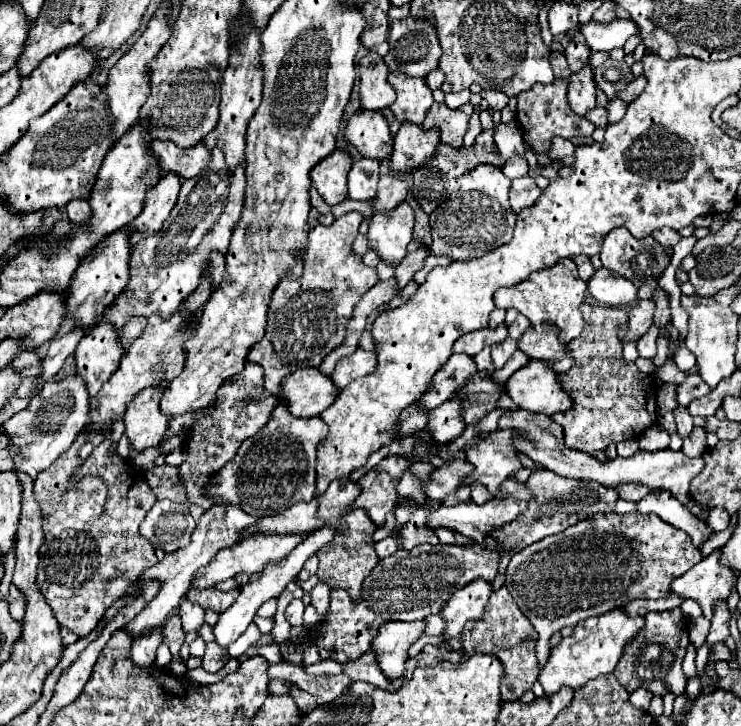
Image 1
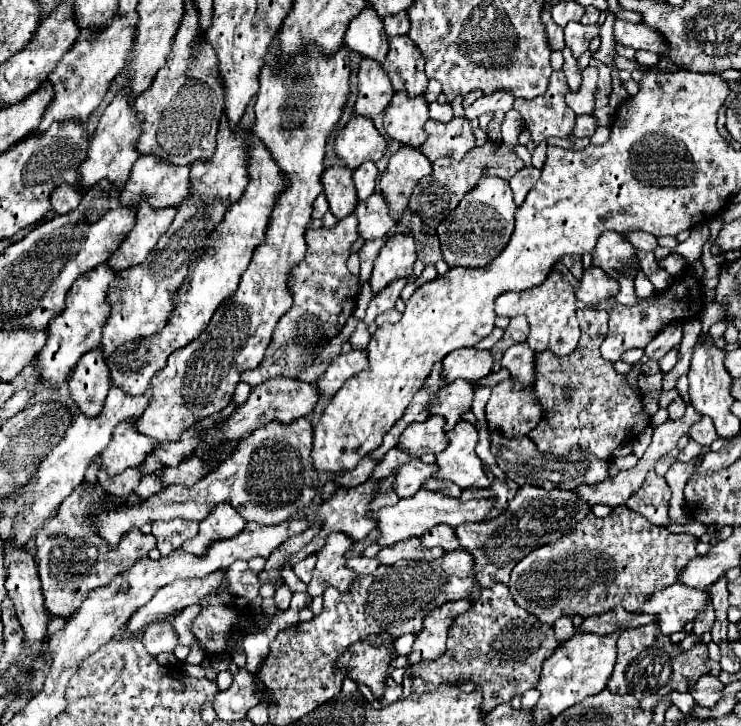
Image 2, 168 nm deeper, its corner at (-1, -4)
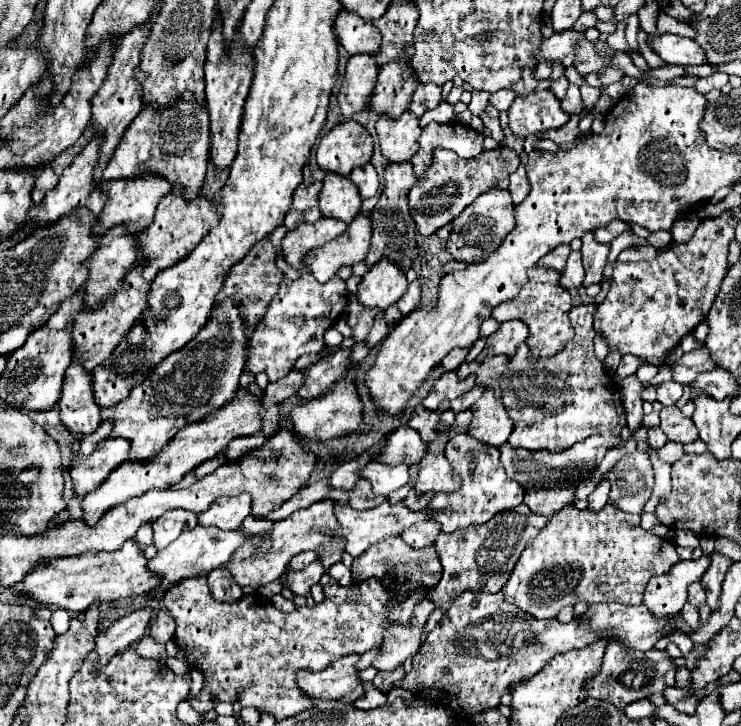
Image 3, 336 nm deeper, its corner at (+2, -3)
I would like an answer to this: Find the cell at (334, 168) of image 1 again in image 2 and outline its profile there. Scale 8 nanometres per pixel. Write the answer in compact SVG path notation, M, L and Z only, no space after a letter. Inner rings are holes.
M332 165L324 169L320 179L322 179L322 187L324 187L332 215L336 219L350 215L358 203L356 189L352 183L352 171L342 165Z

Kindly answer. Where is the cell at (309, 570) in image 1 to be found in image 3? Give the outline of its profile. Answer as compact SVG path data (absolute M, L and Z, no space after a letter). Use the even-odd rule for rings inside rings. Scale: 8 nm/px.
M309 550L309 552L303 552L303 554L293 556L291 562L289 562L289 566L291 566L291 568L305 568L305 566L309 566L315 558L317 558L317 554Z

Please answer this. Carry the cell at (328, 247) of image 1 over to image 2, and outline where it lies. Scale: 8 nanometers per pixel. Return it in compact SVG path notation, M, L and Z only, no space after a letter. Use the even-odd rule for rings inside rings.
M354 213L338 221L334 229L306 231L308 253L302 265L298 265L298 277L294 277L294 285L290 285L296 301L292 309L288 309L280 317L276 325L276 335L272 337L272 343L262 363L256 369L246 371L242 375L244 383L256 387L266 379L278 375L298 377L306 367L310 367L314 357L322 353L328 341L340 333L348 315L354 313L356 309L356 299L360 291L360 277L352 275L346 267L346 257L350 255L350 247L356 239L358 239L358 229L356 229Z

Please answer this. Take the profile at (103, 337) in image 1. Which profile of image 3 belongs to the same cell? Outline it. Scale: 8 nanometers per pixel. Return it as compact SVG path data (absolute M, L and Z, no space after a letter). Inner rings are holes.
M79 360L71 362L65 372L63 390L57 406L61 422L75 436L75 440L81 440L83 436L95 432L101 424L99 406L95 404L91 392L91 376L83 372L83 364L79 364Z

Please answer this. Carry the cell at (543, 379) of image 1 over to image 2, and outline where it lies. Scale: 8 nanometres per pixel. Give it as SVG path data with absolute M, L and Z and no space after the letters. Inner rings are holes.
M506 379L492 389L486 405L488 427L502 429L504 435L528 435L538 425L546 411L538 403L532 387L514 387L514 379Z

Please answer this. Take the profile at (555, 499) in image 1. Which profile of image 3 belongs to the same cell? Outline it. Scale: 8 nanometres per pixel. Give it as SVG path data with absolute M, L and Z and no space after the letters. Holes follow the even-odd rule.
M525 504L513 508L511 512L499 512L485 524L473 524L469 528L445 534L441 532L435 540L435 548L439 552L443 564L443 576L439 584L427 594L427 598L435 604L435 610L447 612L451 600L461 596L465 590L471 592L499 592L507 582L513 566L517 564L527 540L537 536L545 526L547 518L529 512Z

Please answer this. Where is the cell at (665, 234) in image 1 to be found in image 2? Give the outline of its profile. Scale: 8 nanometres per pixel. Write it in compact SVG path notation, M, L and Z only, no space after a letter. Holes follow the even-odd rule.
M630 233L630 243L634 243L636 249L642 249L642 251L654 251L658 247L658 241L648 235L648 233Z

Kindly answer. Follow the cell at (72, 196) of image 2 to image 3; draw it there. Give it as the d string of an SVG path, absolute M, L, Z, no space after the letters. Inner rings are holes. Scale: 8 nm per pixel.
M41 168L39 172L35 172L35 186L33 186L33 192L31 192L31 200L35 202L35 204L41 204L41 200L43 200L43 196L51 190L51 188L55 188L55 184L57 184L57 174L51 170L51 168Z

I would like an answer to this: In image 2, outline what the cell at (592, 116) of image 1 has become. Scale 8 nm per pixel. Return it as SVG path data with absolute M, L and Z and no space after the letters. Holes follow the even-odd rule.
M580 115L576 119L574 135L576 137L592 137L596 129L598 129L598 119L594 115Z

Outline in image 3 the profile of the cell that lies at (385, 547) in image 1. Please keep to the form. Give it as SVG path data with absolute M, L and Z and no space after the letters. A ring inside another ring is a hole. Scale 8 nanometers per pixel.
M337 562L337 564L333 564L333 566L329 568L329 576L335 578L341 586L349 586L349 584L351 584L351 572L349 572L349 568L343 566L341 562Z

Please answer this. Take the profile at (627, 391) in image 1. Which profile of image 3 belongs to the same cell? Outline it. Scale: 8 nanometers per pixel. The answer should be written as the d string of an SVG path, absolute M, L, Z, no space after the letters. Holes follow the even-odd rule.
M595 304L575 306L569 312L575 338L553 358L531 360L525 344L521 344L511 358L499 384L501 400L515 424L507 440L513 448L561 452L583 442L591 434L621 434L621 428L627 424L619 386L593 352L593 314Z

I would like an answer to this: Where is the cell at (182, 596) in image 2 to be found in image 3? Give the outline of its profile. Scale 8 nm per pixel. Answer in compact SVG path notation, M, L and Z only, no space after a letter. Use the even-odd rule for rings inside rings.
M151 608L131 612L123 618L119 618L117 622L113 622L103 634L97 636L93 652L97 654L99 670L111 660L111 656L127 650L129 644L139 642L145 636L145 632L147 632L145 628L151 622L151 616L155 616L155 612Z

